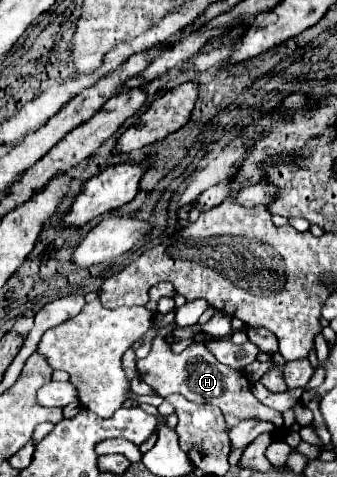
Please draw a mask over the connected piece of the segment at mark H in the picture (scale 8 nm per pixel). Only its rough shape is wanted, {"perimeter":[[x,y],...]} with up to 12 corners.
{"perimeter":[[155,337],[135,359],[161,397],[217,405],[229,427],[251,417],[283,425],[255,399],[245,373],[203,341],[173,353]]}

